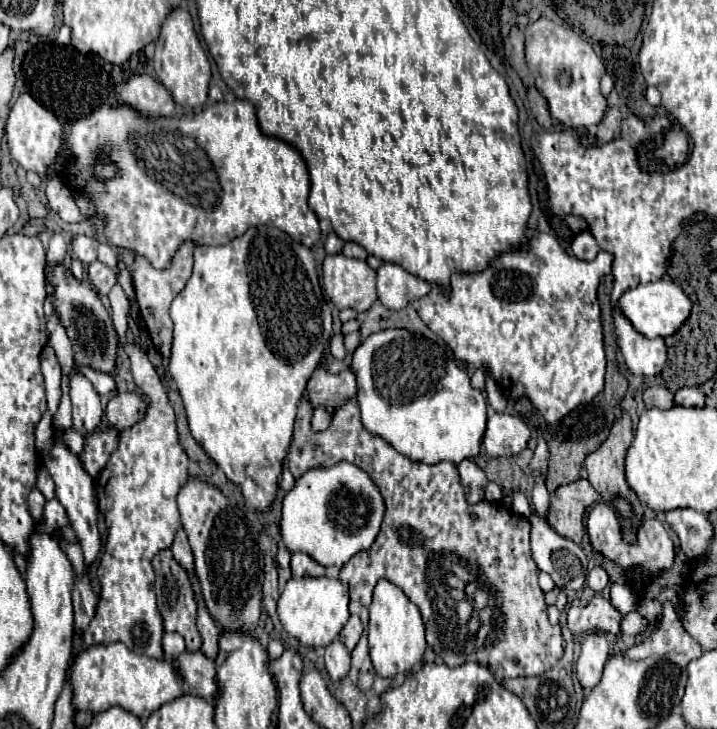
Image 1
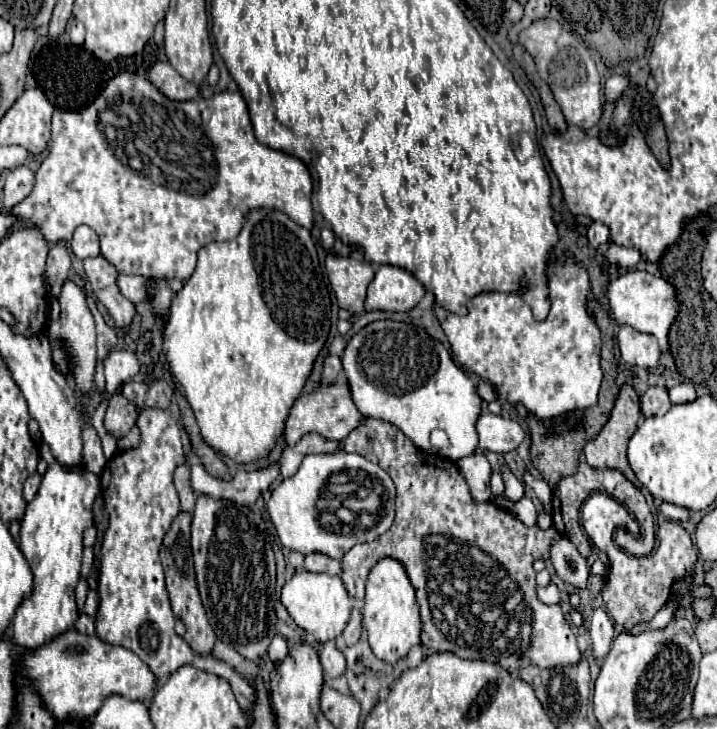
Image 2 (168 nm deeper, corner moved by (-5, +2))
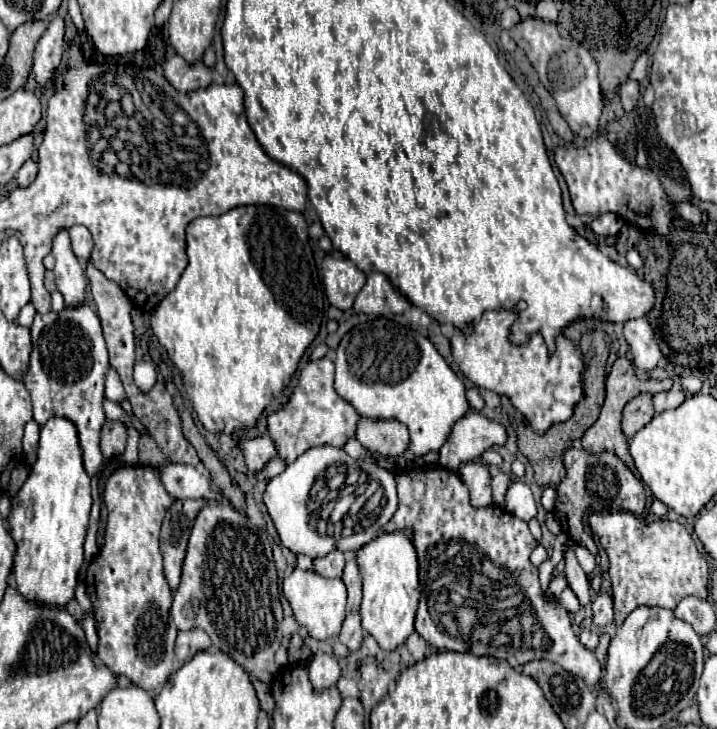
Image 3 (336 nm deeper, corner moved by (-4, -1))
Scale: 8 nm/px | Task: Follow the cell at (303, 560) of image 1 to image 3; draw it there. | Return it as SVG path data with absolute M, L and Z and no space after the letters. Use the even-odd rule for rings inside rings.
M332 550L330 554L314 560L314 570L324 578L338 578L344 570L344 554L340 550Z

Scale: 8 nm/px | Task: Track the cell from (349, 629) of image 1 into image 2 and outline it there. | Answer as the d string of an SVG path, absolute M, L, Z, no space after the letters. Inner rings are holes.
M353 609L353 611L351 611L351 621L347 623L347 627L345 627L345 631L343 631L343 641L345 641L345 645L355 645L355 643L359 641L361 629L363 629L363 625L361 625L361 613L359 613L357 609Z

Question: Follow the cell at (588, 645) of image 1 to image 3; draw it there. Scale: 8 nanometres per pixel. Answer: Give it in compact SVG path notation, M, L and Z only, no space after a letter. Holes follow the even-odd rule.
M600 592L596 600L592 602L592 612L594 612L594 624L606 626L614 618L614 600L610 592Z

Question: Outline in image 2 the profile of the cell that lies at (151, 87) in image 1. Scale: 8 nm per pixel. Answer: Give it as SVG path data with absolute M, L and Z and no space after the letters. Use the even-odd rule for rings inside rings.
M167 61L153 65L147 73L147 79L171 101L189 101L199 95L199 89L185 81Z

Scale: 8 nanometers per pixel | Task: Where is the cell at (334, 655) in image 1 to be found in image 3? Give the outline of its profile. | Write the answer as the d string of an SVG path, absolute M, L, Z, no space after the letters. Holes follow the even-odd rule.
M324 652L314 654L308 664L308 676L310 676L314 692L322 692L324 688L334 686L336 680L340 678L338 658L332 654L324 654Z

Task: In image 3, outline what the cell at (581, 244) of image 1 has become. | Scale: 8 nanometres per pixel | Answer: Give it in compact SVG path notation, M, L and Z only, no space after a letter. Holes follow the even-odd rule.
M606 212L592 222L592 230L600 236L614 236L620 232L622 226L624 226L624 220L612 212Z

